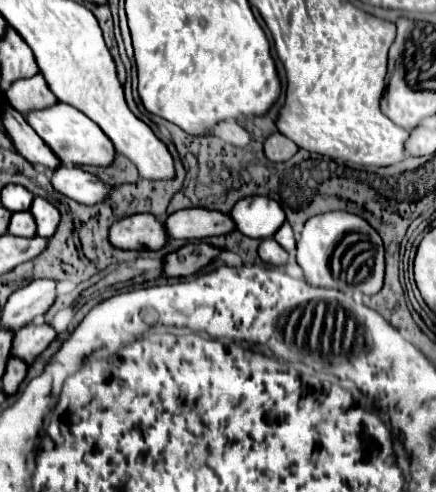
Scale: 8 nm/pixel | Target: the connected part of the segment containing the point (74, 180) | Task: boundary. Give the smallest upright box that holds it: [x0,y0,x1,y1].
[51,166,111,206]

